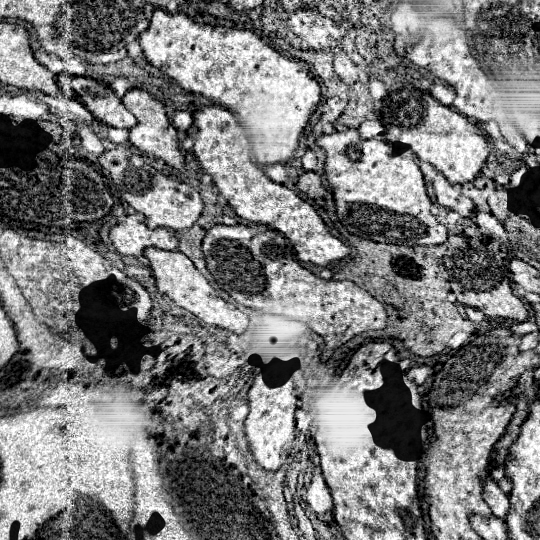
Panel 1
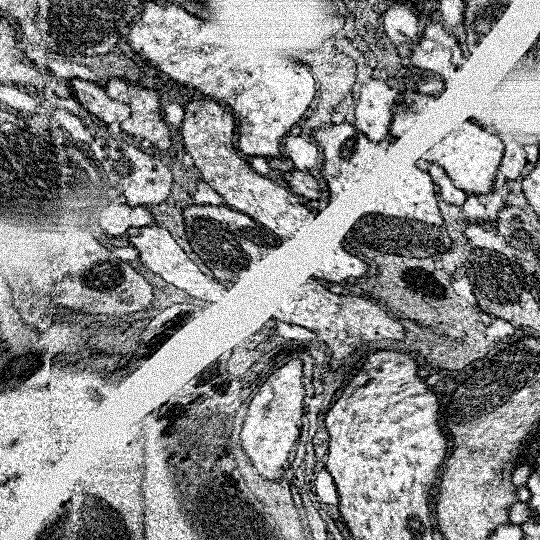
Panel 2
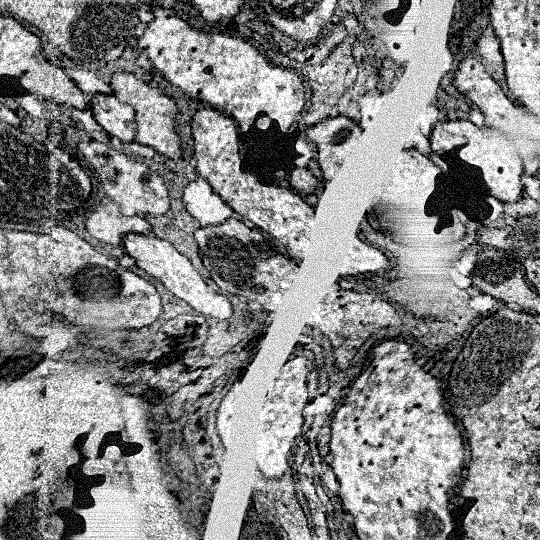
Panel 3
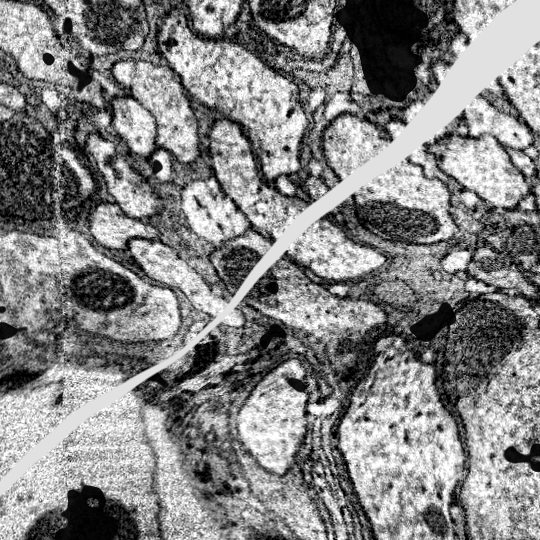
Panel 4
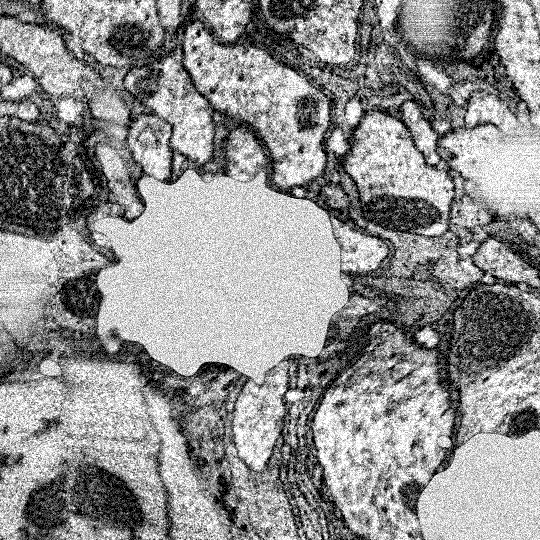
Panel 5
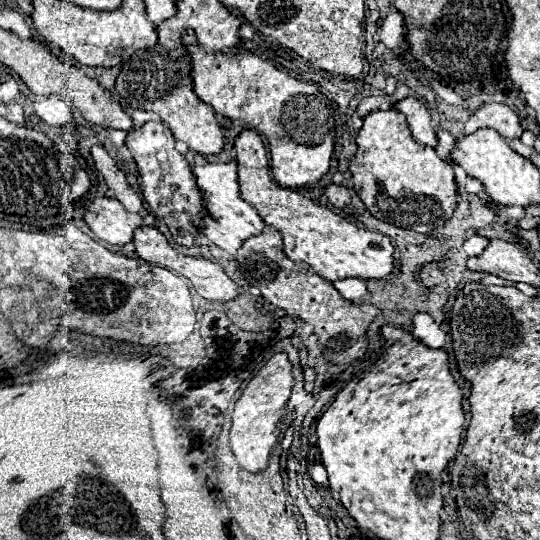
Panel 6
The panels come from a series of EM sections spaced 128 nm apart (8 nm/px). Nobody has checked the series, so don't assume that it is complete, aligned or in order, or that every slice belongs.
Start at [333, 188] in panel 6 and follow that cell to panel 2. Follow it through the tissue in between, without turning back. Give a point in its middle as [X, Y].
[303, 183]

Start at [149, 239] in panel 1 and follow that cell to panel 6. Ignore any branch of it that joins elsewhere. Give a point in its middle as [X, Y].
[107, 218]

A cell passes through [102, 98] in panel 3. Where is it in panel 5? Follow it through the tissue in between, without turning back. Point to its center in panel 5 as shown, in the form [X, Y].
[148, 138]

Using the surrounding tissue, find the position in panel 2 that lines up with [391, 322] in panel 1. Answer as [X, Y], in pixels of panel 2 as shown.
[406, 336]

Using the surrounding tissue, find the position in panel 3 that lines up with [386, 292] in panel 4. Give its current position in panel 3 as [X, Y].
[399, 293]

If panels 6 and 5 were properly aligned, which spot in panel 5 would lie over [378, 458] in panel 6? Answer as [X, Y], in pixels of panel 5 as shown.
[373, 459]

